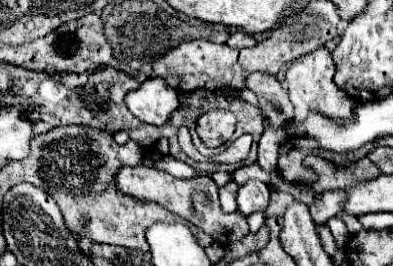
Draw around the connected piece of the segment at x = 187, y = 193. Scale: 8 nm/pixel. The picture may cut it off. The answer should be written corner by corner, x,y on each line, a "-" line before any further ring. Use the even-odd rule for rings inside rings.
137,164
137,166
123,166
119,170
119,174
115,174
115,188
119,188
121,194
135,196
135,198
141,198
145,202
161,204
169,212
185,218
187,222
195,224
197,228
201,228
203,232
213,236
213,240
223,244
223,246
227,246
229,242
241,240
243,236
249,234
247,220
245,220
243,214
239,214
239,212
225,214
221,210
217,184
211,180
211,176
195,176
195,178
189,178
189,180
181,180
181,178
173,178
171,174
161,172
153,166
-
205,196
209,196
211,200
207,200

